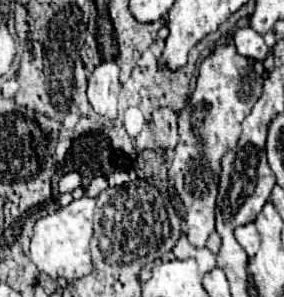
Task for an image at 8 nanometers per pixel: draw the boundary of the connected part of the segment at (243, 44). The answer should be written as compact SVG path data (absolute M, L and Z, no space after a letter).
M242 27L234 33L234 45L238 49L238 53L242 57L248 59L256 59L256 61L264 61L264 57L268 55L268 47L264 43L264 39L252 29L252 27Z

